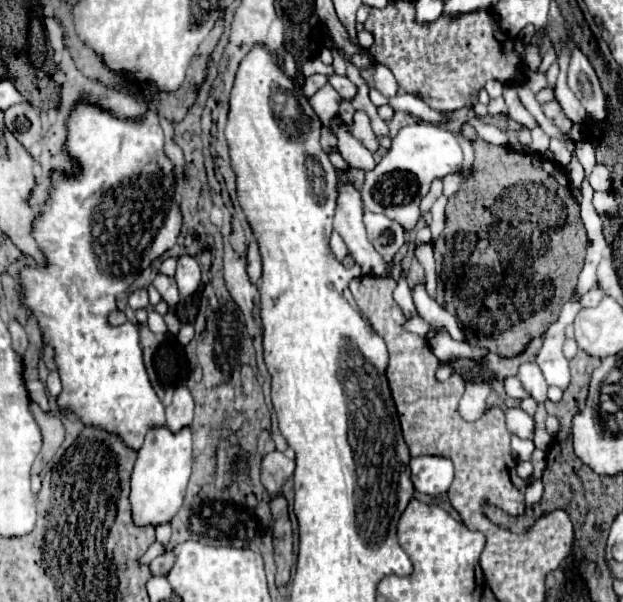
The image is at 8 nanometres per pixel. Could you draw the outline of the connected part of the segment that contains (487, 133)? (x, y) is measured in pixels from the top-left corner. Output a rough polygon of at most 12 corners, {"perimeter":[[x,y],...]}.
{"perimeter":[[468,106],[466,122],[476,134],[496,146],[508,146],[508,134],[496,126],[486,126]]}

